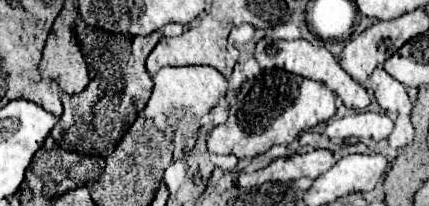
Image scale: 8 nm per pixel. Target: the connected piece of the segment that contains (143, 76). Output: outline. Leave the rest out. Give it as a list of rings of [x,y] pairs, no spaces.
[[[82,19],[76,21],[74,31],[82,55],[90,67],[90,83],[78,95],[62,95],[64,113],[58,121],[58,129],[54,129],[50,135],[66,151],[108,157],[152,95],[154,85],[144,63],[156,43],[162,39],[162,31],[154,31],[146,37],[118,35],[88,27]]]

